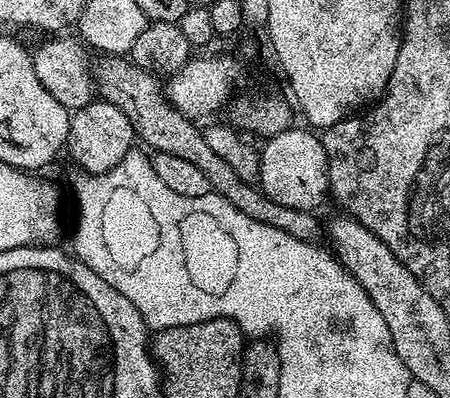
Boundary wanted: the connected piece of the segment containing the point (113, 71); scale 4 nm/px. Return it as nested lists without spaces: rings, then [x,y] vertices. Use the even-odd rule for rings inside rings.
[[[104,55],[94,65],[94,89],[99,100],[114,103],[126,119],[130,119],[133,134],[149,145],[149,150],[166,155],[178,155],[178,159],[186,159],[210,179],[213,193],[222,199],[234,203],[242,215],[250,215],[250,219],[258,219],[258,223],[266,223],[270,227],[278,227],[278,231],[286,231],[286,235],[294,235],[299,241],[319,242],[322,237],[322,225],[316,222],[317,214],[307,209],[282,207],[274,203],[255,184],[240,181],[218,155],[214,155],[204,138],[204,130],[193,118],[182,115],[172,100],[168,98],[165,86],[157,74],[138,67],[130,59],[120,55]],[[161,81],[161,85],[160,85]],[[197,125],[197,126],[196,126]],[[152,148],[152,149],[151,149]]]

